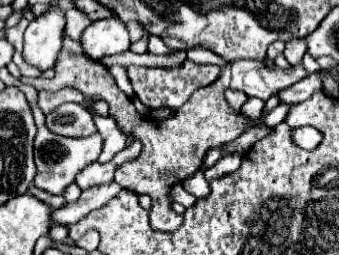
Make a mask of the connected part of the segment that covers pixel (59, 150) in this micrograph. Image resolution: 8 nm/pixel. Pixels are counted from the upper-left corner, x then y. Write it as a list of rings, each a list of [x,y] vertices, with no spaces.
[[[35,116],[37,124],[37,138],[35,138],[35,164],[37,164],[37,176],[35,176],[35,186],[49,192],[49,194],[63,194],[69,184],[75,182],[77,174],[93,164],[97,156],[101,154],[103,140],[99,134],[87,136],[87,138],[65,138],[59,134],[53,134],[47,126],[45,120],[39,120]]]

